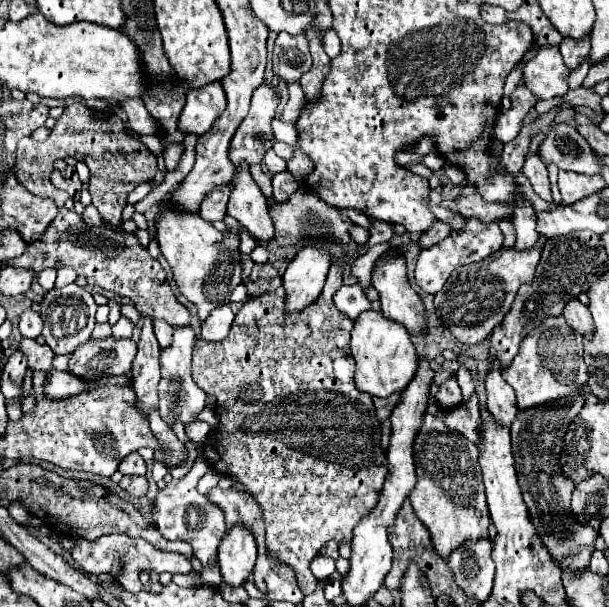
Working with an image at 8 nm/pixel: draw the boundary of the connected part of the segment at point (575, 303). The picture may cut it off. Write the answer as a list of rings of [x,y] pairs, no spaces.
[[[577,298],[567,302],[563,316],[569,322],[569,326],[573,330],[577,330],[577,334],[581,334],[583,338],[589,338],[589,334],[593,334],[593,318],[591,318],[587,306],[583,306]]]

